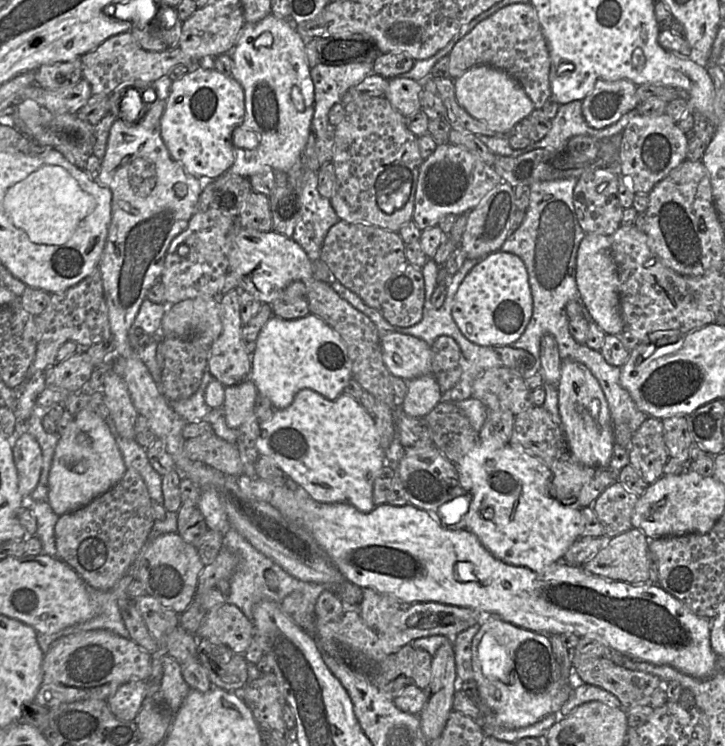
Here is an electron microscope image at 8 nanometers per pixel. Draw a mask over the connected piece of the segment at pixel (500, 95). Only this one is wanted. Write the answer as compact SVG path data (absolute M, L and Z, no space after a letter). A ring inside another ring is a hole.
M486 64L473 66L456 78L455 91L458 102L471 116L500 133L513 131L515 125L529 117L535 109L533 102L514 77Z

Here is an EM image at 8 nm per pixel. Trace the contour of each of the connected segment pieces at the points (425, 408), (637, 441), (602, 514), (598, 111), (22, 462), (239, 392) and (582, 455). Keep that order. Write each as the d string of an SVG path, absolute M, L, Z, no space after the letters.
M432 374L408 381L408 392L402 402L403 412L414 418L424 418L442 401L442 390Z
M648 417L633 434L629 464L652 484L663 476L669 458L662 420Z
M620 481L602 492L592 504L592 509L605 529L605 536L612 538L633 527L632 513L638 499L639 496Z
M628 79L597 80L594 89L582 100L582 114L589 126L603 129L617 122L624 114L638 106L637 85Z
M24 432L15 440L12 451L18 473L19 492L24 498L31 498L42 469L40 446L31 434Z
M250 378L225 387L223 410L228 427L239 429L247 416L254 412L257 392Z
M564 359L557 384L558 409L568 447L578 462L594 468L610 468L615 445L613 420L602 388L582 363Z

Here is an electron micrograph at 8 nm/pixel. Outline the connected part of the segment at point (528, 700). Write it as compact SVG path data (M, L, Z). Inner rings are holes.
M485 615L479 624L479 631L472 641L473 680L477 684L481 698L492 713L492 725L506 729L520 729L557 713L569 698L572 687L577 681L571 684L561 675L549 635L516 626L497 615Z

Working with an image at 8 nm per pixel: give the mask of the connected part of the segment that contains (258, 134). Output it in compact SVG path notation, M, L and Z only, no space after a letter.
M271 13L259 22L245 22L231 56L234 63L231 77L244 90L245 117L233 132L235 162L230 170L244 177L275 170L288 172L306 147L314 115L314 84L307 63L305 39L295 30L290 19Z

